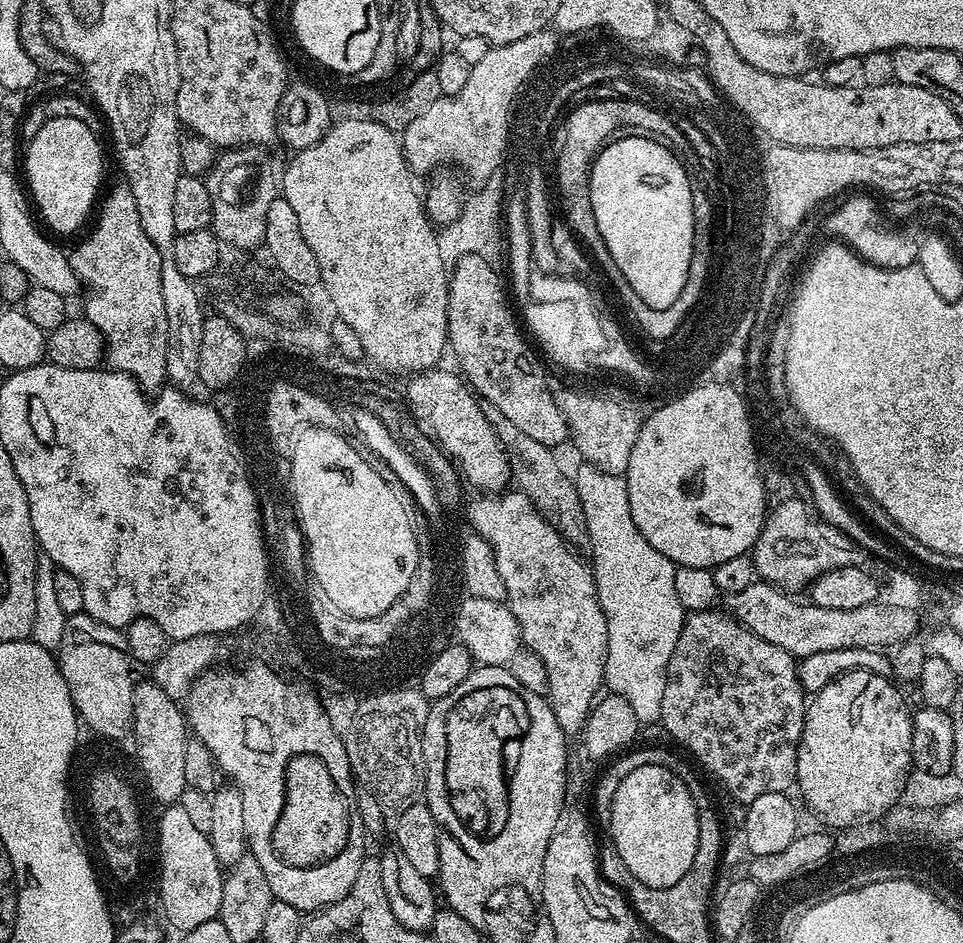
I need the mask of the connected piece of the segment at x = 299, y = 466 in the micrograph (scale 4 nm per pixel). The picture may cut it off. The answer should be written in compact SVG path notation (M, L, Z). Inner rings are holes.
M316 427L305 431L299 435L296 441L296 457L290 462L290 492L292 488L292 496L296 499L294 503L295 519L298 521L299 529L303 533L303 543L306 545L306 560L310 565L312 563L312 576L317 584L320 584L325 594L329 595L330 601L338 606L345 615L353 620L373 619L383 614L390 606L397 602L397 592L403 584L408 583L408 575L410 575L410 562L416 560L416 551L413 549L410 540L410 526L412 523L403 515L405 501L396 500L396 492L388 484L380 484L380 480L376 476L372 476L372 468L355 452L357 449L353 447L347 440L343 440L336 432L331 432L331 427Z

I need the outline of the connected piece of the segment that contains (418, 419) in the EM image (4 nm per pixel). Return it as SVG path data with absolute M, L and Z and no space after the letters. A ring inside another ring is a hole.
M437 366L426 372L415 373L409 379L412 381L408 384L406 408L408 412L412 411L411 423L416 424L418 430L422 430L422 434L429 436L452 459L457 472L469 485L472 483L474 487L481 488L479 491L484 494L499 494L510 484L508 455L500 445L500 439L486 422L481 401L474 395L473 389L455 371L453 372L447 372L444 366Z

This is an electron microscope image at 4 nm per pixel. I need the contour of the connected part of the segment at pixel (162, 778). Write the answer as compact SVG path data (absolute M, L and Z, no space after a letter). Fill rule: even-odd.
M144 685L136 693L136 733L137 740L140 740L140 756L144 760L145 771L156 791L157 805L177 803L184 789L188 787L185 755L190 729L185 709L174 698L164 696L159 689Z

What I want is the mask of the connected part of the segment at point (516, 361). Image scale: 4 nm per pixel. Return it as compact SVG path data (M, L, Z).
M465 252L457 257L456 265L451 265L448 278L447 347L456 355L463 379L471 385L475 395L484 404L502 410L502 414L506 414L506 418L510 418L510 422L514 422L518 430L530 434L530 438L542 442L547 448L555 449L556 444L569 439L568 421L564 419L564 413L556 404L554 392L548 389L543 366L536 361L531 346L524 341L524 336L520 333L521 325L516 325L516 320L512 317L512 308L508 305L510 296L506 291L505 281L500 281L499 274L495 272L497 269L490 262L486 262L486 258L473 252Z

